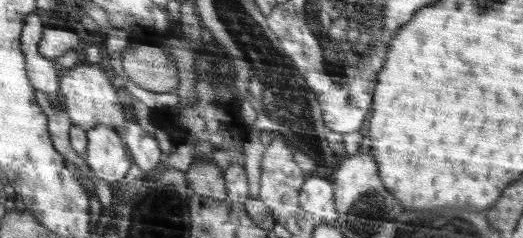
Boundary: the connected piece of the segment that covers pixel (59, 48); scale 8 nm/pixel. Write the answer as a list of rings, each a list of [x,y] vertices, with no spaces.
[[[47,24],[38,44],[38,53],[47,59],[57,59],[58,56],[64,56],[68,50],[78,46],[85,47],[84,44],[88,45],[88,40],[80,39],[80,36],[69,28]]]

